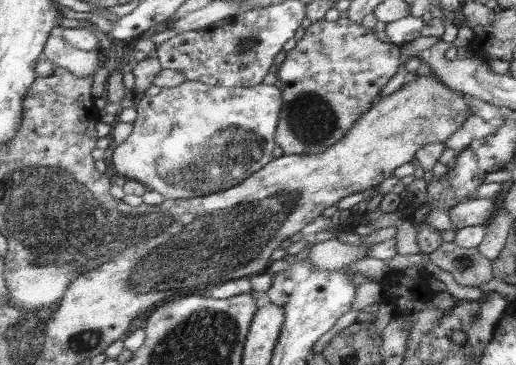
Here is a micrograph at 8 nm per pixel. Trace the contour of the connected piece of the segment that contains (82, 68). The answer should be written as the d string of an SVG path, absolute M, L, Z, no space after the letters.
M57 31L50 35L41 59L51 61L55 66L82 78L94 75L101 68L103 56L100 52L87 53L74 48L65 39L64 34Z

